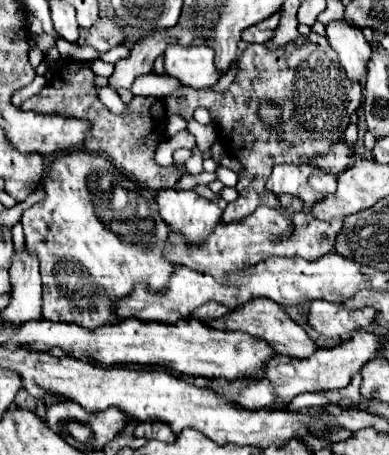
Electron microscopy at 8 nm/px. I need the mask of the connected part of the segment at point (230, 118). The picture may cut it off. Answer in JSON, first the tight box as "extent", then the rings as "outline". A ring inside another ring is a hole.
{"extent":[164,32,362,222],"outline":[[[316,32],[276,50],[268,50],[264,44],[250,44],[238,56],[238,64],[240,70],[228,90],[230,96],[211,89],[192,90],[188,86],[180,86],[180,90],[164,98],[166,116],[178,114],[186,122],[194,120],[196,108],[206,108],[218,128],[218,138],[228,156],[242,164],[236,184],[238,198],[226,206],[222,222],[246,218],[262,204],[280,208],[276,196],[264,188],[272,166],[280,162],[300,164],[312,160],[312,156],[318,156],[320,152],[328,152],[328,148],[332,148],[332,140],[340,140],[340,136],[344,136],[350,116],[362,100],[362,86],[344,76],[336,50],[332,50],[328,40]],[[262,104],[280,108],[282,118],[276,126],[266,126],[262,122],[258,114]]]}

